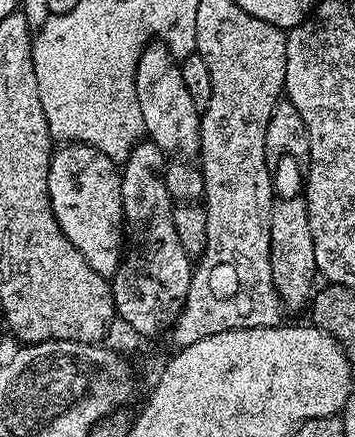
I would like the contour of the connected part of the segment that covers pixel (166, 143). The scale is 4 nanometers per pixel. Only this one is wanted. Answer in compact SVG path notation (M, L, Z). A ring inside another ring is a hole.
M150 43L142 50L136 69L136 95L137 103L140 106L143 130L149 140L154 141L156 147L160 147L163 153L167 155L179 153L177 155L179 158L193 158L193 153L195 156L200 150L202 119L196 103L192 103L192 95L188 95L188 91L184 87L184 75L182 74L181 64L170 56L165 45Z

